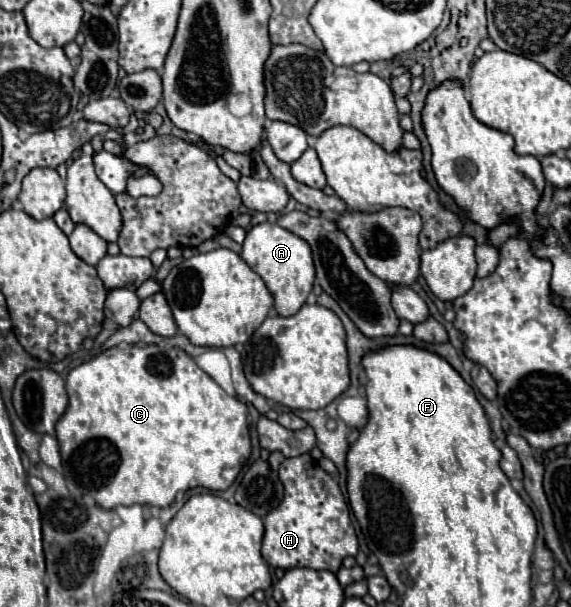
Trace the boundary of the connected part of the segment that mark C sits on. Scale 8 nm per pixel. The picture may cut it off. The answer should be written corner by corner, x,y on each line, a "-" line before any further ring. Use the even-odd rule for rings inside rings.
117,345
71,369
65,383
69,407
55,427
63,475
69,491
89,495
103,509
135,503
167,507
177,491
191,487
225,491
251,455
247,405
223,391
181,349

